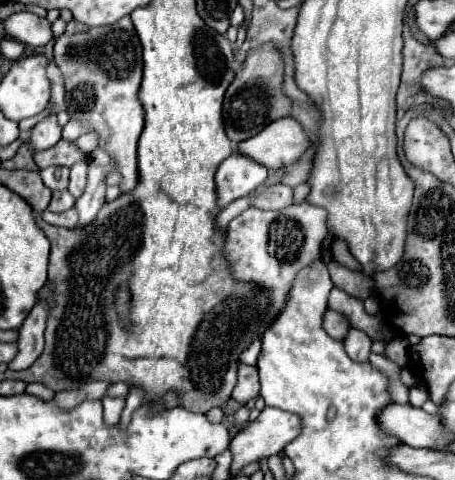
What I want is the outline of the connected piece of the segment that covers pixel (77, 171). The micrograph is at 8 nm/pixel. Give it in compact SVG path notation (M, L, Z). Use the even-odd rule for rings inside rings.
M77 162L73 168L71 168L71 178L69 178L69 192L79 198L85 190L85 184L87 184L87 164L85 162Z

